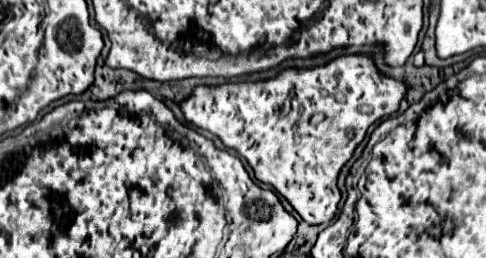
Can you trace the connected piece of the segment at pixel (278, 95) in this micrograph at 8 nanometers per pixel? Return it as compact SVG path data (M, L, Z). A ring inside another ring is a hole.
M346 54L322 66L304 68L300 72L294 68L286 68L270 80L196 86L192 94L180 102L180 110L184 112L188 122L216 134L226 148L232 148L240 156L244 156L246 162L252 166L256 178L264 184L274 186L274 190L290 202L290 206L300 214L304 222L326 224L334 218L340 202L340 190L336 186L336 180L342 166L352 158L356 146L364 140L366 130L376 120L398 112L400 100L406 92L408 86L404 86L404 82L396 78L380 74L368 54ZM342 86L354 88L354 94L358 92L358 96L342 96Z

